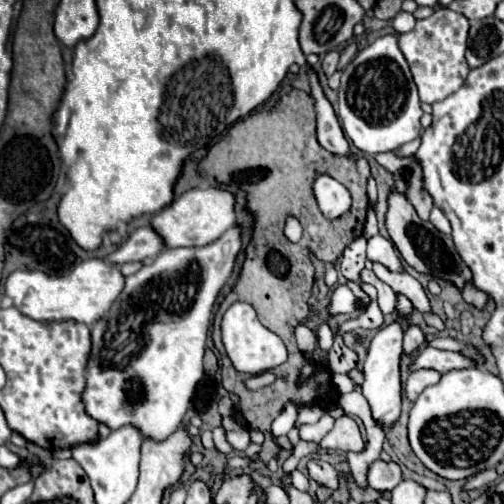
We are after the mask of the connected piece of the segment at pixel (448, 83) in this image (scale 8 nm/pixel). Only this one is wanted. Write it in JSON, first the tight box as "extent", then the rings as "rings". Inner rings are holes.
{"extent":[399,9,469,105],"rings":[[[435,9],[431,17],[417,21],[413,31],[399,35],[399,49],[411,67],[421,103],[431,105],[435,101],[443,101],[445,97],[455,93],[467,79],[469,73],[465,61],[467,31],[469,23],[461,13],[453,13],[449,9]]]}

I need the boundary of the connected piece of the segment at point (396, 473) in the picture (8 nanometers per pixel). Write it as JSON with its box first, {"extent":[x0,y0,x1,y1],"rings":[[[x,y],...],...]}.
{"extent":[367,459,401,491],"rings":[[[377,459],[367,469],[367,483],[376,491],[392,491],[401,481],[401,467],[395,461]]]}

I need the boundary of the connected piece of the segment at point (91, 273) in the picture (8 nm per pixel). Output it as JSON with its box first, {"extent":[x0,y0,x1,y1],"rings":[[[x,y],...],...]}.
{"extent":[5,259,123,325],"rings":[[[87,259],[79,263],[73,271],[67,275],[47,275],[45,271],[25,271],[17,269],[13,271],[7,281],[5,281],[5,295],[13,301],[13,307],[19,309],[23,315],[35,319],[35,321],[63,321],[63,319],[73,319],[85,325],[93,325],[99,321],[111,307],[111,303],[117,299],[117,295],[123,289],[123,275],[119,273],[117,267],[101,261],[101,259]]]}

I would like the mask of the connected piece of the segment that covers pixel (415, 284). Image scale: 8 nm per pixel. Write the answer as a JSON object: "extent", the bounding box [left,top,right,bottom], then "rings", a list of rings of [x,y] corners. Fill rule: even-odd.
{"extent":[373,263,431,313],"rings":[[[373,263],[373,273],[383,281],[387,283],[393,291],[405,295],[415,309],[419,309],[421,313],[427,313],[431,311],[431,305],[429,305],[429,299],[421,287],[421,283],[417,279],[413,279],[411,275],[407,273],[393,273],[389,271],[387,267],[383,267],[381,263]]]}

